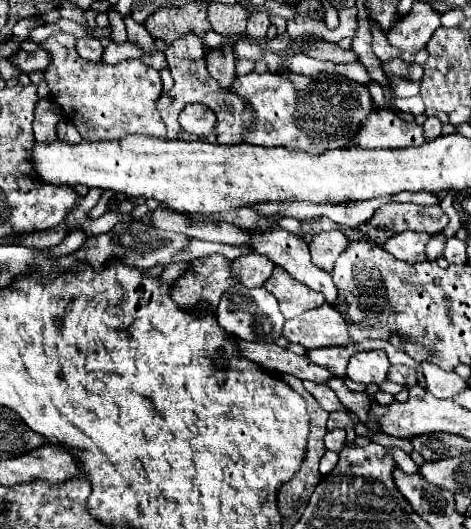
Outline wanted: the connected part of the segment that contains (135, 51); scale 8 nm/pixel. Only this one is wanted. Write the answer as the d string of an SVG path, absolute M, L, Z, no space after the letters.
M111 42L105 48L105 58L101 58L101 62L105 64L117 64L121 60L129 60L129 58L143 58L147 52L143 52L141 48L137 48L133 42L125 42L125 44L115 44Z

